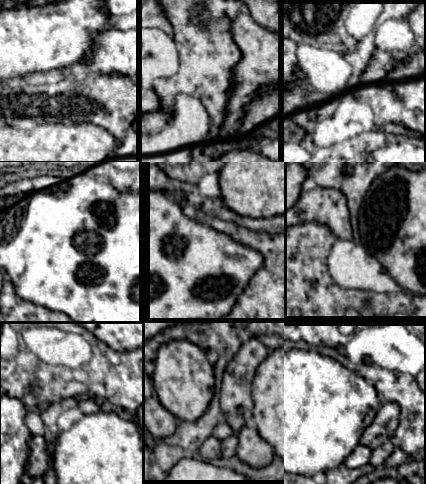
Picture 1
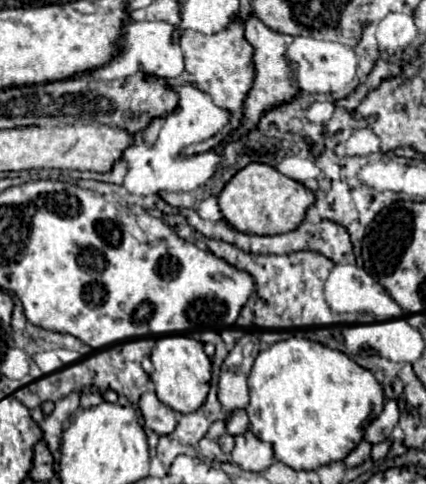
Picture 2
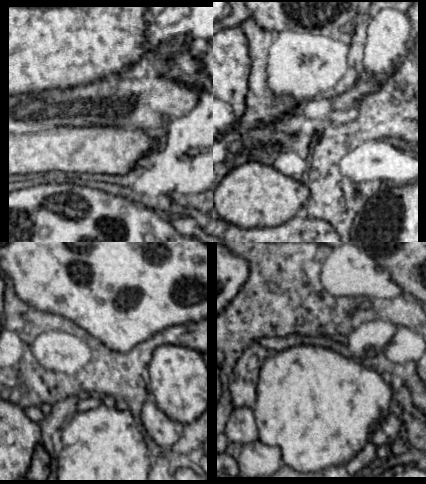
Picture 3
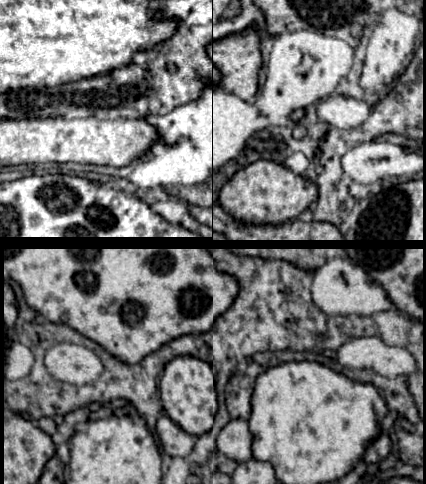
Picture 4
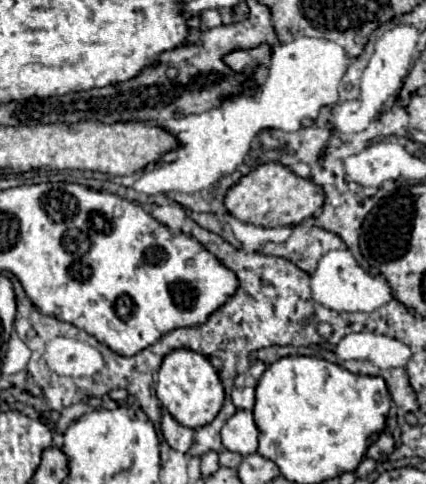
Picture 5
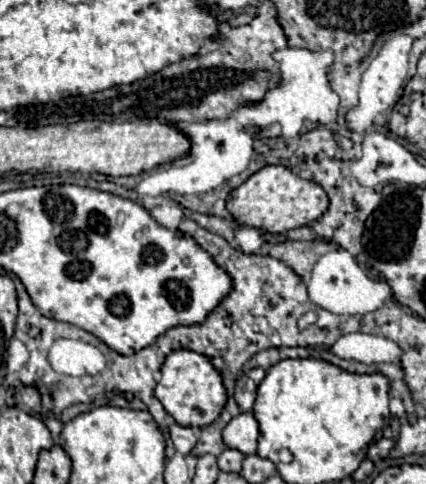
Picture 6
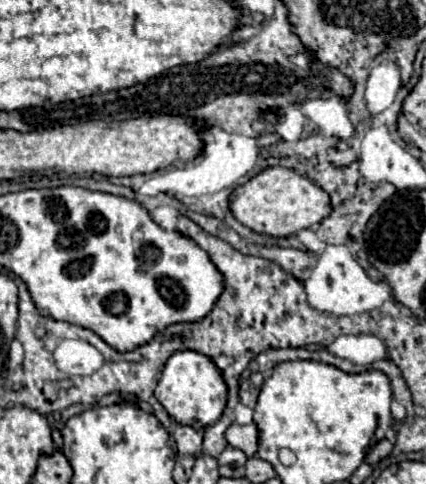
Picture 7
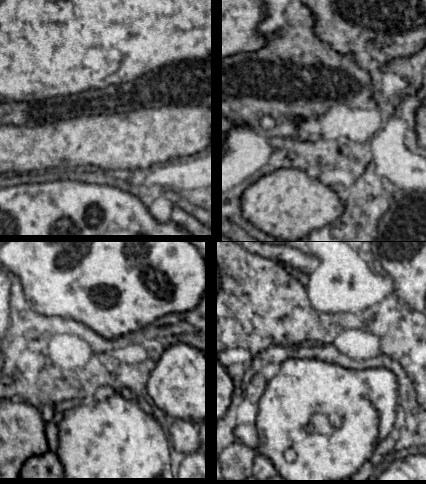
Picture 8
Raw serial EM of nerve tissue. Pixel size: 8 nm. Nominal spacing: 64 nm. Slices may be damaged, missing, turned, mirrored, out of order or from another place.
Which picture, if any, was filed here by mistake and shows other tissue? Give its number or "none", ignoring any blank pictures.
none

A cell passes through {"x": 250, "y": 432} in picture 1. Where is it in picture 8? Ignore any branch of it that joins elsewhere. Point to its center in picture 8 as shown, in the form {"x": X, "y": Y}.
{"x": 263, "y": 470}

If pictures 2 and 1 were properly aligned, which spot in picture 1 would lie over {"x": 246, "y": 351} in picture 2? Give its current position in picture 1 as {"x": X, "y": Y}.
{"x": 251, "y": 356}

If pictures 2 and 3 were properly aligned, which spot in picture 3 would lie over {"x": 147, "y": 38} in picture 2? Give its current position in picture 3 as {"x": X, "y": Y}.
{"x": 154, "y": 41}

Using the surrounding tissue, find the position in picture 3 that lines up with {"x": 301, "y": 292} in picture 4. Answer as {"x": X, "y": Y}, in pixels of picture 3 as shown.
{"x": 308, "y": 277}

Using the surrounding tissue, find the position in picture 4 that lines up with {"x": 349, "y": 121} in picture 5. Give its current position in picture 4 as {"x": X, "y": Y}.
{"x": 346, "y": 119}

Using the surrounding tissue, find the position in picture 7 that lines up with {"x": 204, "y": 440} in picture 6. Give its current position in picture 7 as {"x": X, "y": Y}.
{"x": 204, "y": 440}

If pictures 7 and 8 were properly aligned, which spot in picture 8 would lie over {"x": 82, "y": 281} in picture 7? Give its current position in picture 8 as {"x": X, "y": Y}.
{"x": 73, "y": 275}

